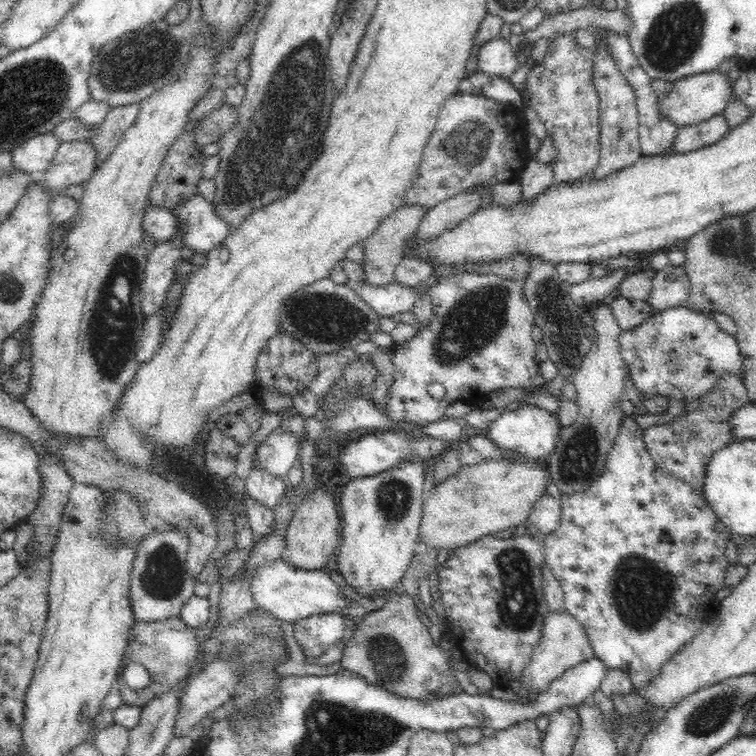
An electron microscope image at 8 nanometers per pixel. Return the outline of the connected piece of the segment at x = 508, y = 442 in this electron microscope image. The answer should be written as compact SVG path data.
M535 407L505 410L496 420L488 422L482 430L492 446L502 452L514 452L527 460L546 460L555 449L560 430L556 414Z

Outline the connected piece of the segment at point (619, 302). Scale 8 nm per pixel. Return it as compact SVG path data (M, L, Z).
M614 296L610 299L612 313L620 325L620 330L630 330L652 316L655 310L646 302L626 297Z

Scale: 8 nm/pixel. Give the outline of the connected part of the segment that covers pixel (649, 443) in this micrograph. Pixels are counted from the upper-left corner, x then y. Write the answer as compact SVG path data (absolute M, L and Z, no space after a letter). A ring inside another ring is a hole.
M725 375L720 380L719 386L708 396L697 398L692 403L685 403L690 410L687 415L682 415L673 424L642 430L642 440L652 459L662 469L688 482L693 490L702 492L706 476L705 466L711 459L712 453L737 440L727 432L726 422L732 418L732 414L736 414L736 410L749 403L743 380L736 375Z

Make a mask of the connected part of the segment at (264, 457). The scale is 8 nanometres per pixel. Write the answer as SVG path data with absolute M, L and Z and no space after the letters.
M276 426L276 429L269 433L256 449L258 459L264 467L262 472L284 479L292 470L301 446L300 436Z

